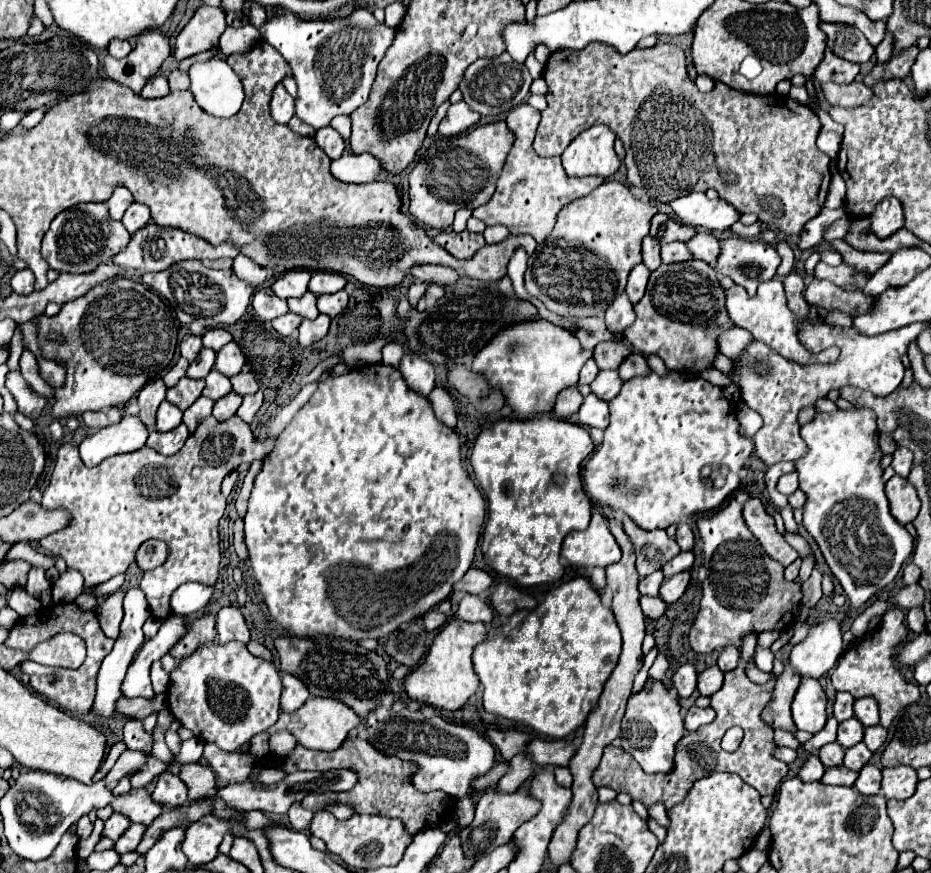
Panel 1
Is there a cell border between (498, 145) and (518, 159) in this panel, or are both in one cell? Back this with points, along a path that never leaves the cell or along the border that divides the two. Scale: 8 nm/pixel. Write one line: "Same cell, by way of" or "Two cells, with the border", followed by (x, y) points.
Two cells, with the border (473, 209), (487, 204), (493, 197), (507, 156), (515, 143), (516, 136), (512, 130), (509, 130), (505, 118)

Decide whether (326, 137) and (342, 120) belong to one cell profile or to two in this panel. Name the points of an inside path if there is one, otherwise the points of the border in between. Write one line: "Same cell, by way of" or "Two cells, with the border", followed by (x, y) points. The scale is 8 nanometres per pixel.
Two cells, with the border (330, 125), (337, 132), (339, 132), (339, 134), (341, 134), (345, 141)

